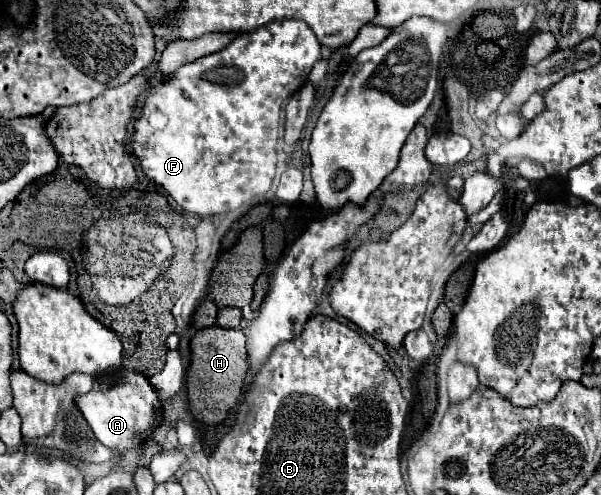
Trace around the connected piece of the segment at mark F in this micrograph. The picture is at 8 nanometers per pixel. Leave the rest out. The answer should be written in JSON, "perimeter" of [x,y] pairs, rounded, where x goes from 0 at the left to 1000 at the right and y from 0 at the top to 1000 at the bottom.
{"perimeter":[[[454,42],[448,51],[438,51],[418,67],[404,67],[394,71],[374,99],[351,107],[344,115],[334,115],[321,127],[311,127],[304,135],[298,135],[285,160],[278,168],[268,168],[261,176],[255,176],[255,188],[245,196],[238,220],[235,220],[235,236],[225,248],[225,273],[218,285],[218,297],[225,305],[225,313],[235,325],[235,341],[241,345],[241,354],[248,362],[255,362],[261,374],[268,374],[291,406],[295,414],[311,426],[311,430],[324,430],[334,438],[351,438],[351,434],[364,434],[364,430],[378,430],[378,426],[391,426],[394,418],[401,418],[408,406],[438,394],[451,382],[454,358],[458,358],[458,293],[461,293],[461,277],[464,277],[464,224],[468,212],[498,180],[504,176],[504,168],[511,168],[511,156],[521,139],[521,131],[534,123],[534,87],[527,83],[521,59],[504,46],[504,42]]]}

